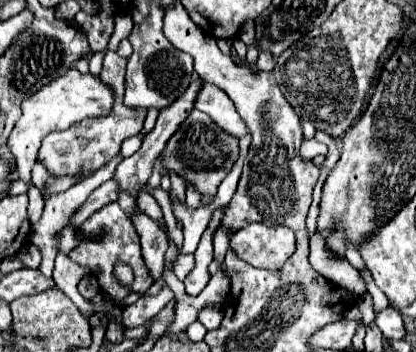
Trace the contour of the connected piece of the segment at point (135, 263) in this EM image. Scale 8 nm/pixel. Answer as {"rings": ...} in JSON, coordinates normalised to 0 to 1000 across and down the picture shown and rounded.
{"rings":[[[260,577],[255,588],[245,588],[245,599],[231,599],[216,622],[207,622],[207,634],[192,639],[192,690],[183,707],[173,707],[178,713],[178,747],[212,759],[240,804],[240,827],[264,838],[269,861],[279,861],[279,872],[288,872],[288,878],[298,878],[293,855],[308,844],[308,821],[288,815],[288,804],[279,798],[279,787],[269,776],[279,741],[303,741],[322,764],[317,827],[351,832],[356,815],[370,804],[361,793],[361,770],[351,770],[351,747],[341,736],[332,690],[337,690],[332,668],[322,656],[322,639],[313,634],[313,622],[303,616],[303,605],[288,594],[284,577]]]}

